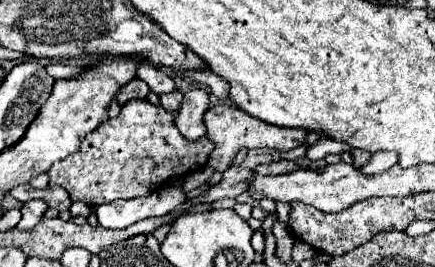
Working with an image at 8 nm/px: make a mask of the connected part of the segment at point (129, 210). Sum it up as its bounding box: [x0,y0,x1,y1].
[97,185,187,229]

